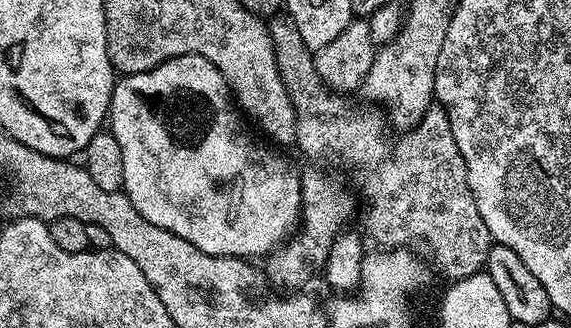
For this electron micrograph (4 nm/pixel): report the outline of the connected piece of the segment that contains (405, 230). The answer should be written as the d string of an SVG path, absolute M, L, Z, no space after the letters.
M289 17L271 18L268 26L276 65L294 106L294 143L308 158L318 163L332 163L352 171L354 183L358 186L357 194L360 199L362 194L366 202L366 231L378 242L375 244L382 249L410 249L415 246L413 243L418 243L417 250L429 260L433 270L443 271L450 281L472 277L477 271L483 270L492 240L488 225L484 225L484 217L480 217L480 209L476 209L476 199L472 197L472 189L468 185L464 157L460 157L460 145L456 145L456 137L452 137L452 125L446 111L437 105L431 106L420 122L409 133L401 136L402 147L396 148L393 155L390 152L391 132L388 130L387 116L374 105L349 107L339 92L322 82L314 68L314 52L304 45L300 33L296 33L296 25L292 25Z

